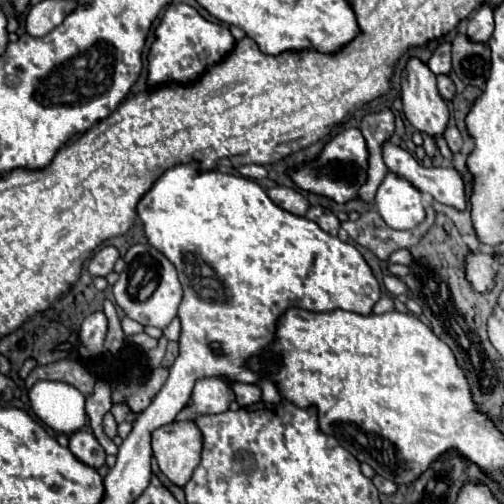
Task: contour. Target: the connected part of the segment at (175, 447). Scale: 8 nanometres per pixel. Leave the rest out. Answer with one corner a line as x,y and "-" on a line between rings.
173,421
153,431
151,447
159,469
183,487
201,461
203,435
195,421

